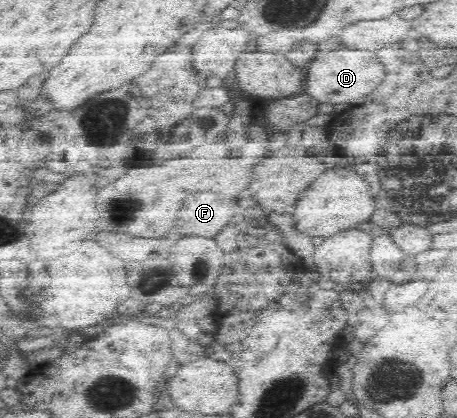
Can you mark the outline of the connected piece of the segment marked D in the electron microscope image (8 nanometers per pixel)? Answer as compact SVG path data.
M340 49L336 53L316 55L304 79L304 93L324 103L350 103L358 97L365 98L372 92L372 89L382 81L382 77L385 77L384 73L382 63L372 53L360 49Z

